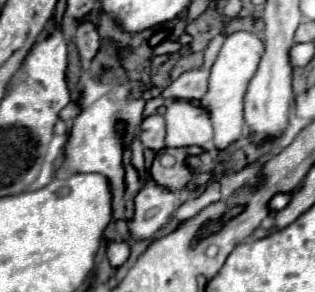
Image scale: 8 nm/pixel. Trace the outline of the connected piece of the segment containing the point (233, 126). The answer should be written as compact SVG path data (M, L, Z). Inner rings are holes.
M236 32L224 40L224 46L218 52L218 58L210 72L210 88L206 96L200 100L202 108L208 110L212 124L214 124L214 146L216 150L226 150L232 146L244 132L244 94L248 82L256 74L258 62L264 52L264 42L256 34L250 32Z

